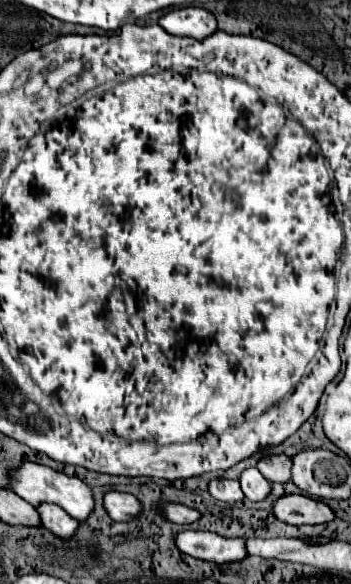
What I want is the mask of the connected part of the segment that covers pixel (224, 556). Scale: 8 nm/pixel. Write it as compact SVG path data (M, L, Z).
M183 530L177 534L177 548L193 558L215 564L231 564L247 558L243 538L223 538L215 532Z

